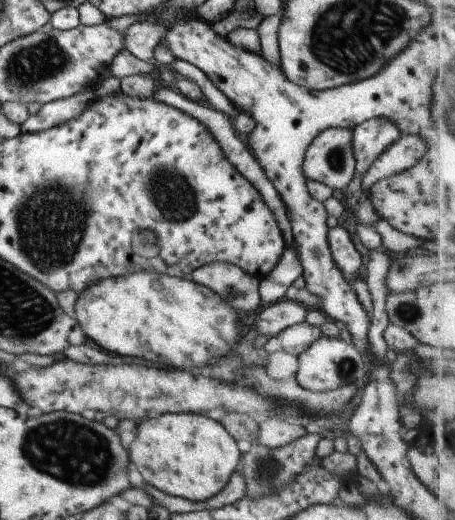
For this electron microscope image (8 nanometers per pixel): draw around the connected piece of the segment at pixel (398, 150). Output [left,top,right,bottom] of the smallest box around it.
[360,135,426,192]

